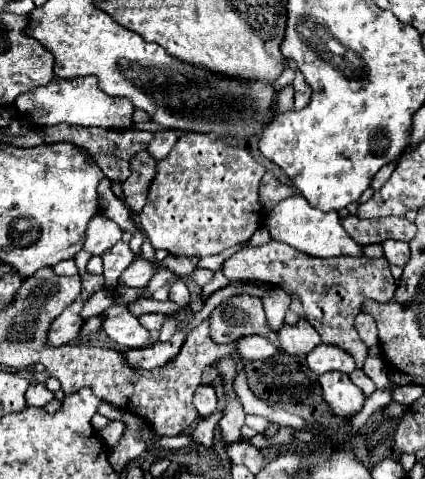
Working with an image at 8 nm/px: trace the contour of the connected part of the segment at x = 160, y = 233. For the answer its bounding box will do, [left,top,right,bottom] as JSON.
[139,134,265,256]

